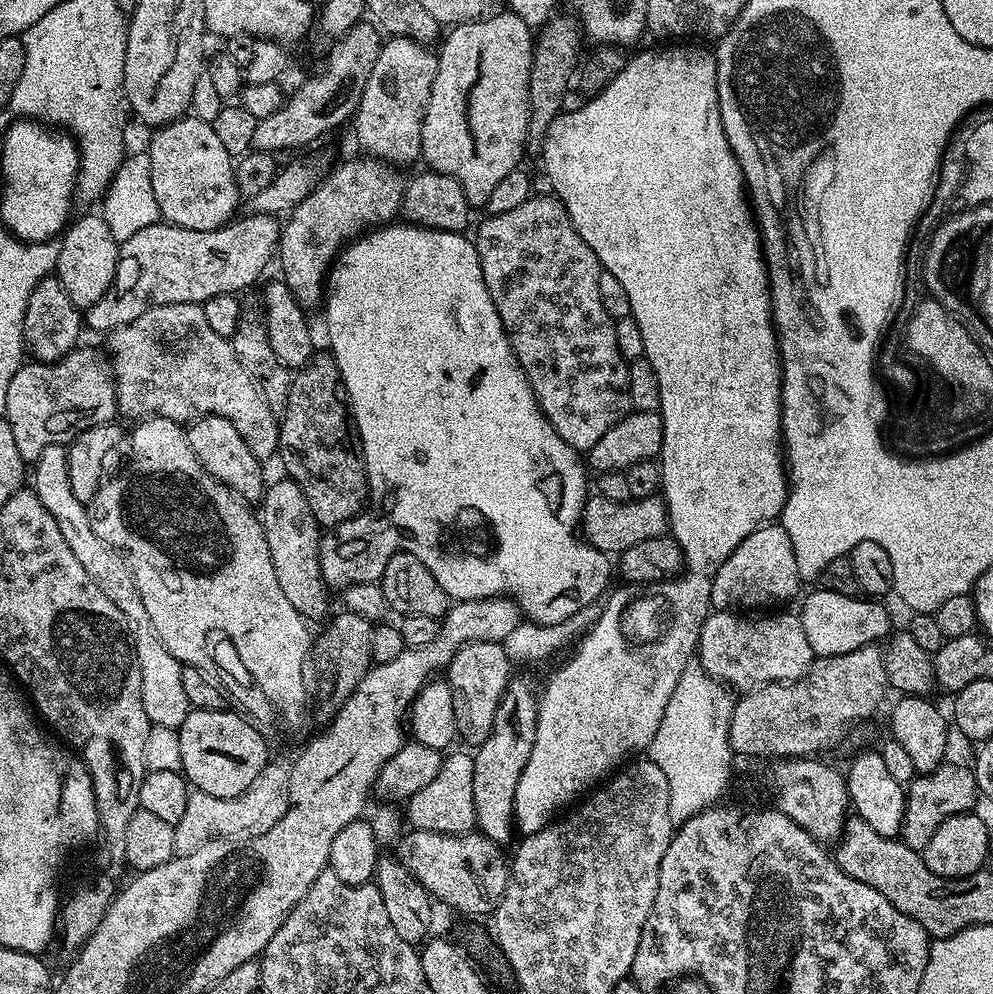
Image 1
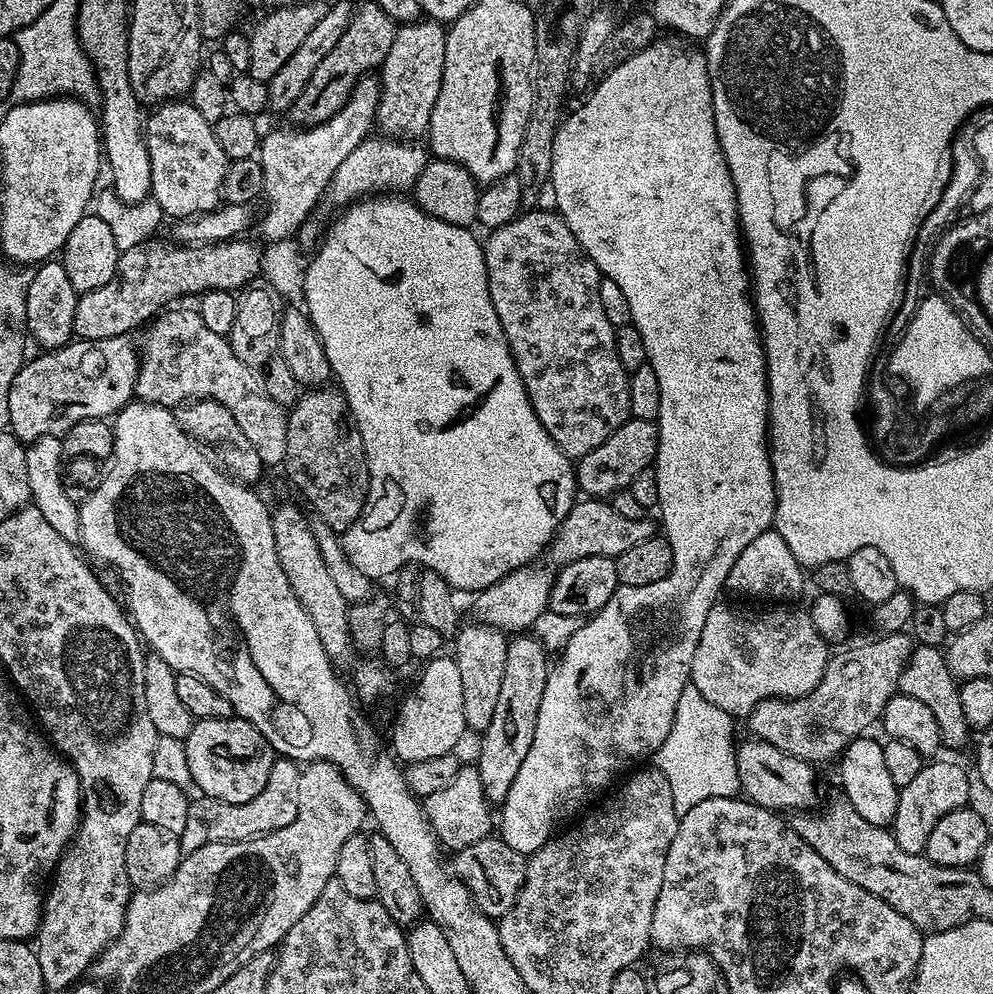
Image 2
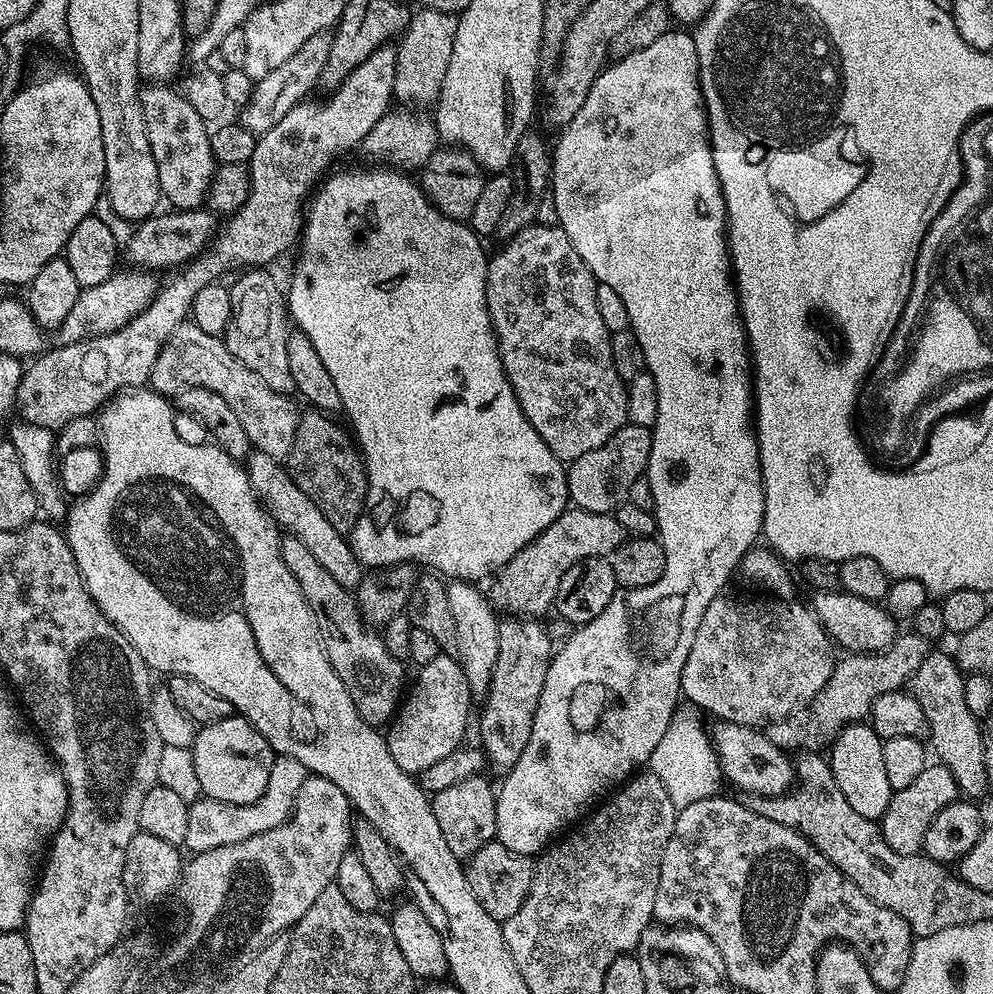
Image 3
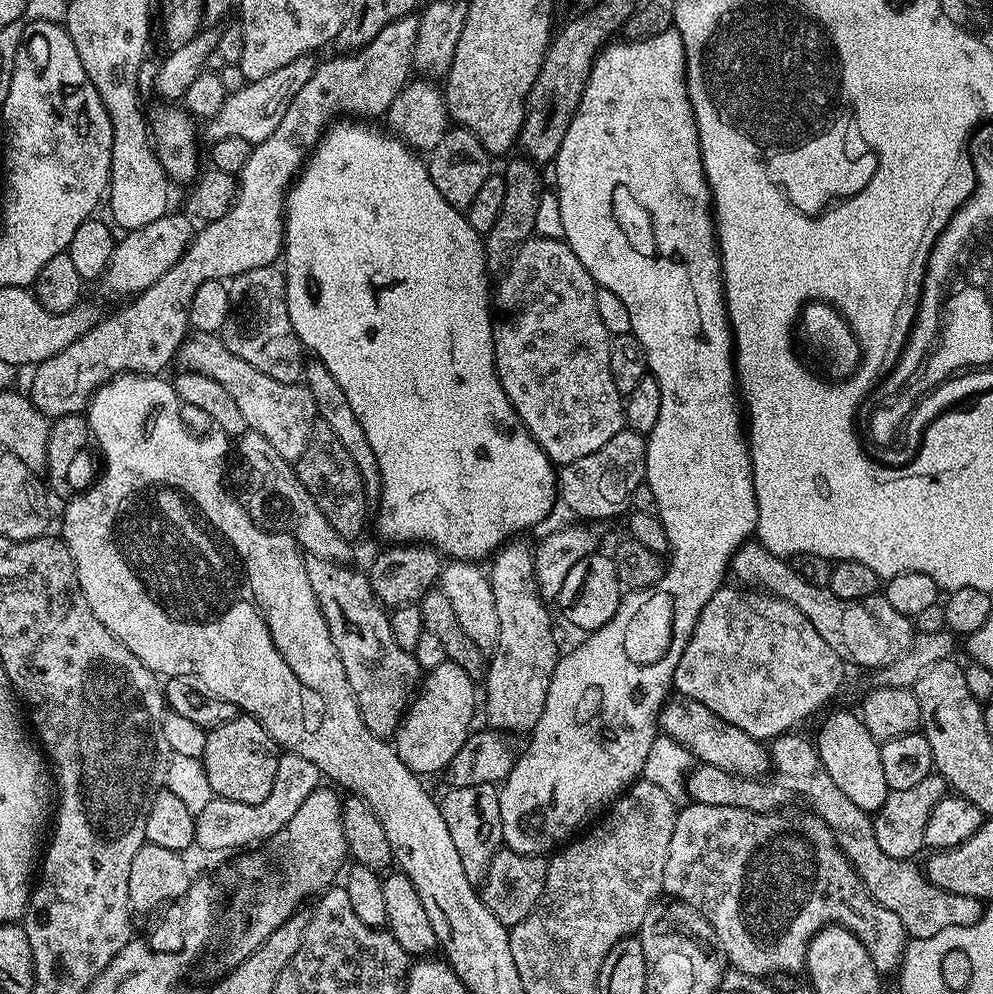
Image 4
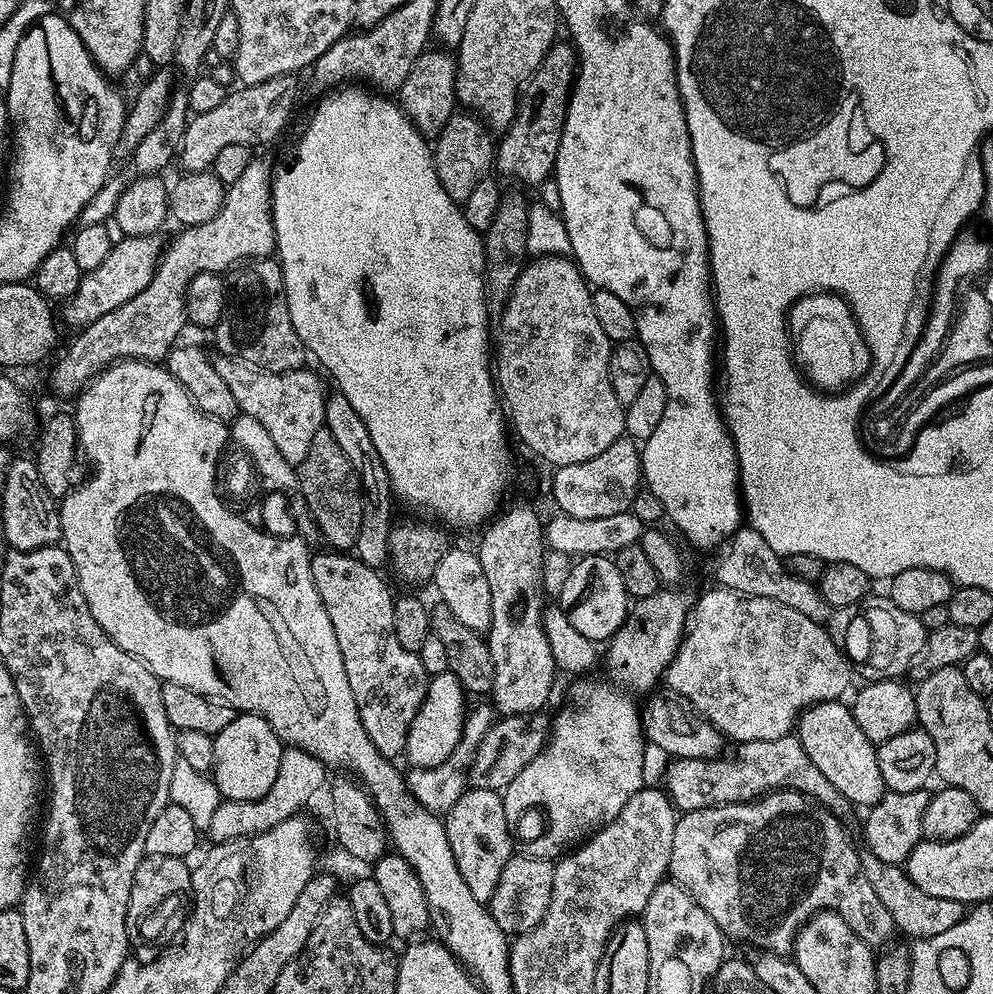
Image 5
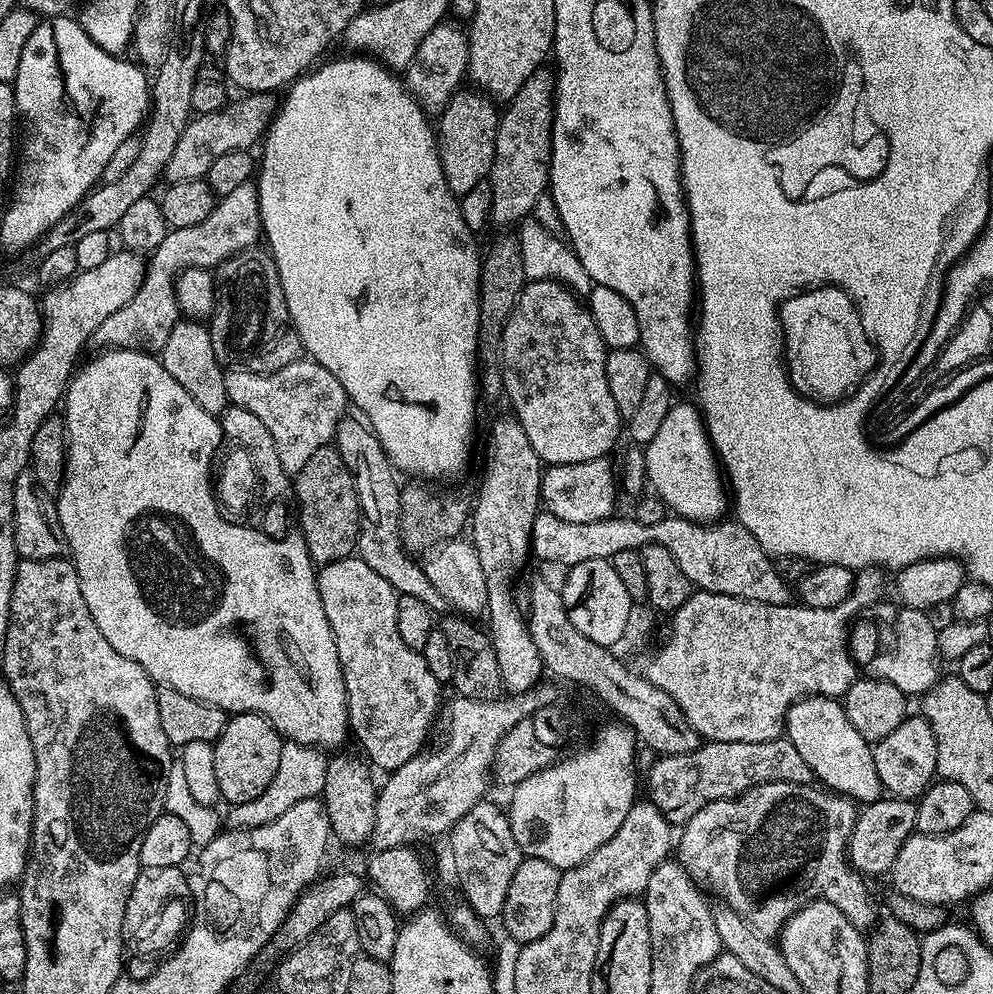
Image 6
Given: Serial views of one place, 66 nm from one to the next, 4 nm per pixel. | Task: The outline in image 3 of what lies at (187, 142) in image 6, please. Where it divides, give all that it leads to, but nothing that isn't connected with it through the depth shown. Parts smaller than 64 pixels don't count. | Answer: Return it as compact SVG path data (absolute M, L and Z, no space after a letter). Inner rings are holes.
M331 31L314 34L314 38L305 42L287 62L282 62L282 66L266 74L266 78L251 85L252 93L244 104L244 113L238 117L239 123L247 132L259 134L266 130L274 130L274 126L278 126L278 122L282 122L282 118L286 118L286 114L290 114L296 104L309 99L311 92L308 91L319 85L322 66L326 66L326 58L330 58L332 37Z

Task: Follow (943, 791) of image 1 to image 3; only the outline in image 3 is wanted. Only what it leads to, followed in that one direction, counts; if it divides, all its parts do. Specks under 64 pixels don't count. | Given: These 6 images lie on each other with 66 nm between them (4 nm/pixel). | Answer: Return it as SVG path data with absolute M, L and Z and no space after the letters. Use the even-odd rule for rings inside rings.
M929 763L922 770L922 774L918 774L915 782L910 782L910 786L892 793L890 806L886 806L886 814L878 821L886 846L890 846L890 850L897 854L921 855L930 822L934 822L938 810L946 810L946 806L950 806L960 795L960 786L954 774L942 763Z

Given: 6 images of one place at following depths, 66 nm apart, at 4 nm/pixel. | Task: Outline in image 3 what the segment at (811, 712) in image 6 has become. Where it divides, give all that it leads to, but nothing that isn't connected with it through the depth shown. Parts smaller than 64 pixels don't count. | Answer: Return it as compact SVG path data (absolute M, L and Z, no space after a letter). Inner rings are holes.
M868 722L847 724L830 745L830 763L834 782L838 782L838 790L842 790L846 802L850 802L850 807L856 813L862 814L862 818L875 821L886 814L886 806L890 806L893 793L886 778L886 762L882 758L883 745L884 741Z

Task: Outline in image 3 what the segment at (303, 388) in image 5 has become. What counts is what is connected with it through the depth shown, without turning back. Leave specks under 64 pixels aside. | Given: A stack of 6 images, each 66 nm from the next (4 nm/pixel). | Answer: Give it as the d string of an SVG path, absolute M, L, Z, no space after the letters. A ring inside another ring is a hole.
M191 322L180 324L178 330L174 330L172 337L164 343L158 354L158 362L154 362L150 388L151 391L169 398L174 398L184 388L214 390L214 394L222 394L222 398L226 398L227 404L230 405L230 410L238 414L238 422L242 422L248 443L255 451L270 454L270 458L281 462L287 461L289 454L292 453L298 422L302 415L301 409L296 409L295 402L291 400L293 397L283 392L270 390L270 386L266 386L266 382L262 382L262 378L258 378L254 370L242 366L242 362L238 362L238 358L230 354L230 350L224 345L221 337L205 334L202 330L198 330L196 324Z

